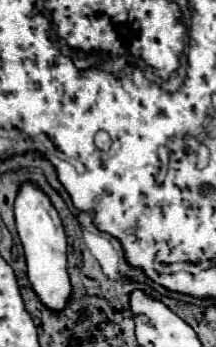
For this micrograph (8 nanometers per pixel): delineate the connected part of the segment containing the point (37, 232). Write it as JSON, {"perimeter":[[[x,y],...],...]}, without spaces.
{"perimeter":[[[24,184],[16,196],[16,230],[24,246],[28,280],[36,298],[52,312],[62,312],[72,300],[72,284],[66,266],[66,236],[56,208],[34,184]]]}

